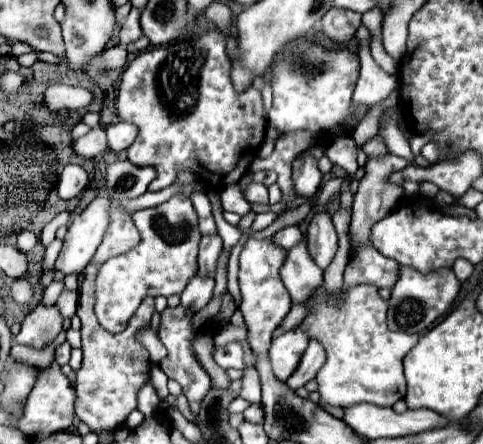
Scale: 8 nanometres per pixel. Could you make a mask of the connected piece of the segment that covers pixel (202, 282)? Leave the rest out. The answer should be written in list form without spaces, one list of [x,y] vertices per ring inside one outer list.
[[[193,276],[191,284],[187,284],[185,292],[181,294],[181,306],[187,308],[187,310],[191,310],[191,312],[199,312],[211,300],[213,286],[215,286],[213,278]]]

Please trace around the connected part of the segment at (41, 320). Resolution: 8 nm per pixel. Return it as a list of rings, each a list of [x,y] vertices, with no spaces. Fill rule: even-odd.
[[[39,304],[31,314],[27,314],[25,322],[21,324],[21,332],[15,336],[15,342],[29,344],[35,348],[46,347],[61,332],[61,326],[63,326],[63,316],[59,308],[55,304],[51,306]]]

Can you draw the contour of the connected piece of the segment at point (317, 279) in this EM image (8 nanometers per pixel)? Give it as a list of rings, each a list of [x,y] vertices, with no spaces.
[[[305,240],[289,250],[289,256],[281,268],[281,278],[293,304],[305,304],[323,284],[323,270],[311,260]]]

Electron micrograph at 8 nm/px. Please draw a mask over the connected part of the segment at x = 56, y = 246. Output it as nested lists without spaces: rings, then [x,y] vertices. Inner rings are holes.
[[[53,240],[49,246],[47,246],[47,252],[45,252],[45,258],[43,258],[43,270],[47,272],[53,264],[55,264],[55,260],[57,260],[57,256],[59,256],[59,250],[61,250],[61,240]]]

